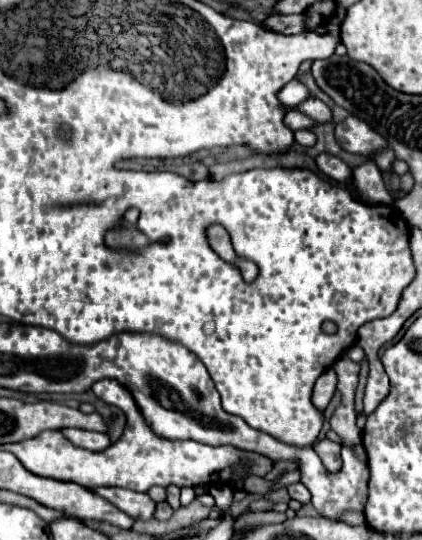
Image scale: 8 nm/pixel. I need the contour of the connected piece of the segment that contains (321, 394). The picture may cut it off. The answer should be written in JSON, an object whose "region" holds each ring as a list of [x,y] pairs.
{"region":[[[333,368],[325,370],[317,382],[315,382],[315,388],[313,388],[313,404],[319,408],[319,410],[325,410],[329,400],[333,398],[333,392],[335,392],[335,384],[337,384],[337,374]]]}

